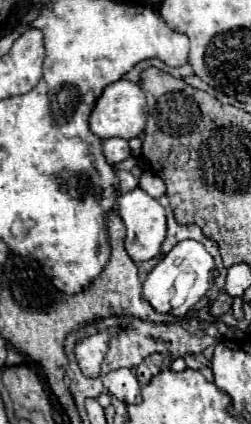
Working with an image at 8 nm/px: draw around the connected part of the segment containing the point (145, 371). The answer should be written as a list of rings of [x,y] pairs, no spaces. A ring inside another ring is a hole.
[[[152,353],[148,355],[138,367],[136,367],[136,377],[142,385],[146,385],[154,375],[158,375],[160,371],[166,371],[170,367],[170,357],[164,353]]]

